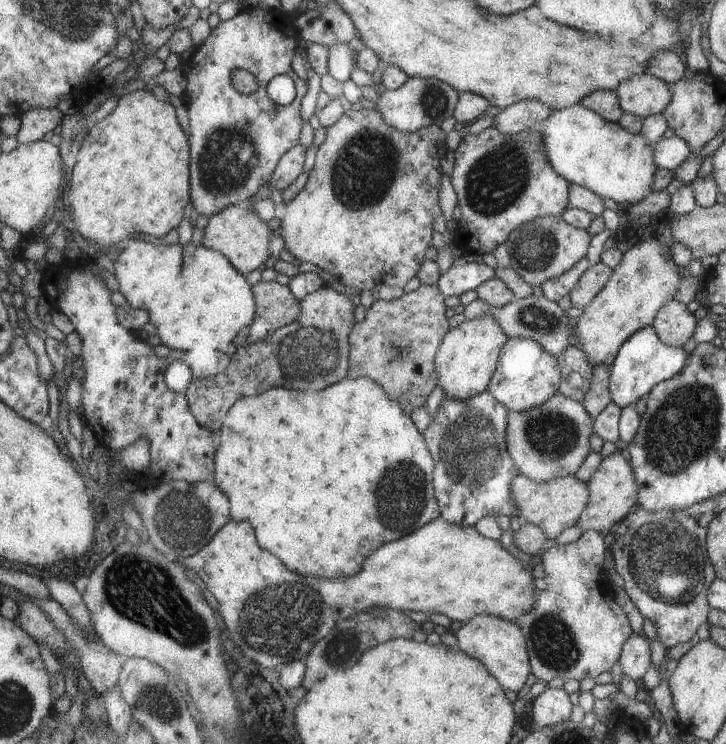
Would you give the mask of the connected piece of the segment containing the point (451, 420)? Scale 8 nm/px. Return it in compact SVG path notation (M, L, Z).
M487 389L465 400L442 397L422 432L434 459L434 496L447 522L472 525L483 515L518 514L511 482L519 468L508 453L505 439L508 412Z

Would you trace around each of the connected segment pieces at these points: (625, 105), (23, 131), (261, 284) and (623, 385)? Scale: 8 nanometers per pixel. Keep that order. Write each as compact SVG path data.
M645 73L622 80L615 92L622 112L642 119L653 113L663 112L672 96L667 82Z
M57 107L29 111L20 117L15 138L18 144L29 144L43 138L56 124L60 124L62 112Z
M262 279L251 286L254 292L256 314L247 328L238 332L232 348L253 345L266 338L279 327L298 318L301 304L288 285Z
M652 325L640 328L629 336L619 348L614 362L610 364L608 376L608 389L610 400L620 409L632 405L645 394L650 388L677 374L685 364L685 352L683 347L663 344L658 333Z

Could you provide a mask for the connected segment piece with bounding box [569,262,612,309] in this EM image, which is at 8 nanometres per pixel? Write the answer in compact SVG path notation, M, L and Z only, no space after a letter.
M600 262L591 264L578 278L578 282L569 294L572 306L585 308L601 287L605 286L611 273L612 270Z

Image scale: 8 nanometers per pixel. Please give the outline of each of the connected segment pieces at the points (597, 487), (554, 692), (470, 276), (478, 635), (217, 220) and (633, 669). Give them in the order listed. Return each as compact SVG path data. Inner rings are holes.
M619 450L601 459L597 470L586 482L588 491L590 492L590 498L586 504L586 508L575 524L581 532L597 531L600 534L606 534L612 530L613 526L621 518L626 518L625 514L635 504L635 498L637 498L639 488L636 480L631 480L631 469L630 462L627 462L619 454Z
M547 686L531 700L531 716L537 727L550 727L569 718L571 702L562 688Z
M458 261L453 263L448 270L439 277L437 286L443 296L459 296L467 290L474 290L483 281L494 276L495 265L486 262L481 264Z
M475 615L473 619L463 623L453 635L456 638L455 648L475 660L480 660L504 689L524 692L532 680L532 668L523 632L515 622L491 615Z
M231 205L215 215L211 215L203 230L203 247L222 253L235 269L247 275L251 270L259 269L259 266L267 260L267 234L269 228L255 213L244 206Z
M632 632L622 644L621 656L618 659L622 674L636 681L643 678L650 667L650 642L643 634Z

